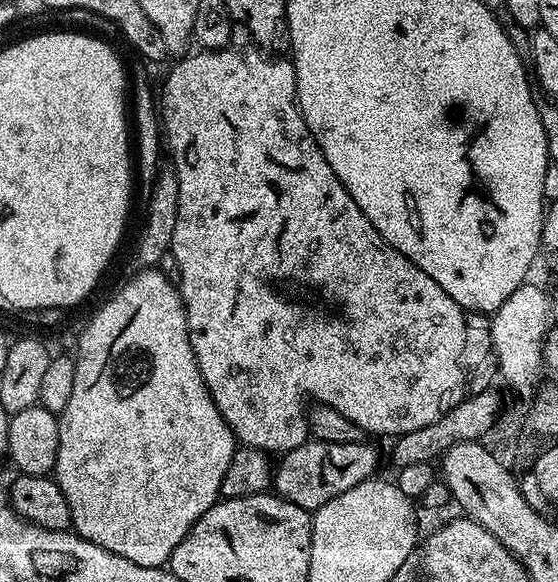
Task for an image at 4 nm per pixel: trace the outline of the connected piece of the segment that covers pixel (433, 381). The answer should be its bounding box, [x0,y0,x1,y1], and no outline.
[161,43,465,453]

